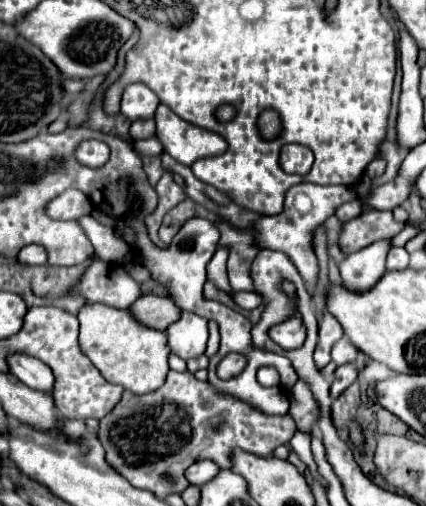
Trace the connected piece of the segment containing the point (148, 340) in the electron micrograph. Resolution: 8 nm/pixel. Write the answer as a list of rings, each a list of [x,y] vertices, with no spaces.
[[[84,305],[78,313],[80,321],[80,349],[102,373],[102,377],[114,385],[122,385],[134,395],[146,395],[164,385],[168,375],[168,347],[162,331],[152,331],[124,309],[112,309],[106,305]]]

